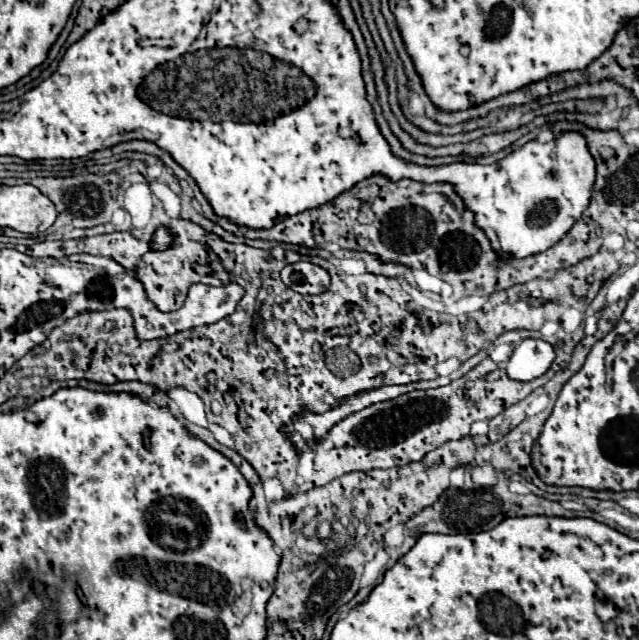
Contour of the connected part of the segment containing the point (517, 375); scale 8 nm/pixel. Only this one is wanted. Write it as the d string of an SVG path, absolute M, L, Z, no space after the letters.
M526 338L520 346L514 348L506 366L506 374L512 380L528 382L542 376L554 362L554 358L554 348L548 342Z

